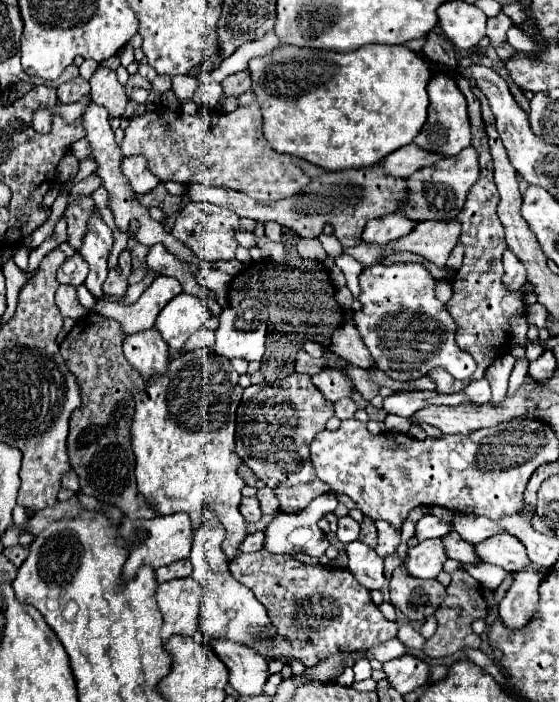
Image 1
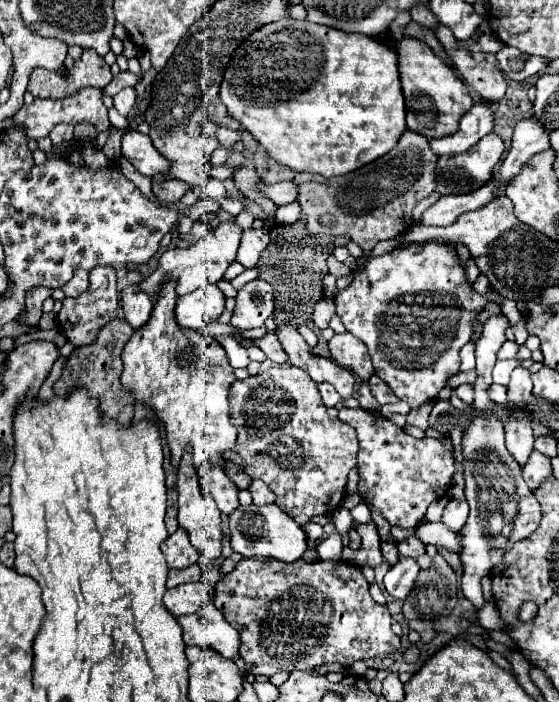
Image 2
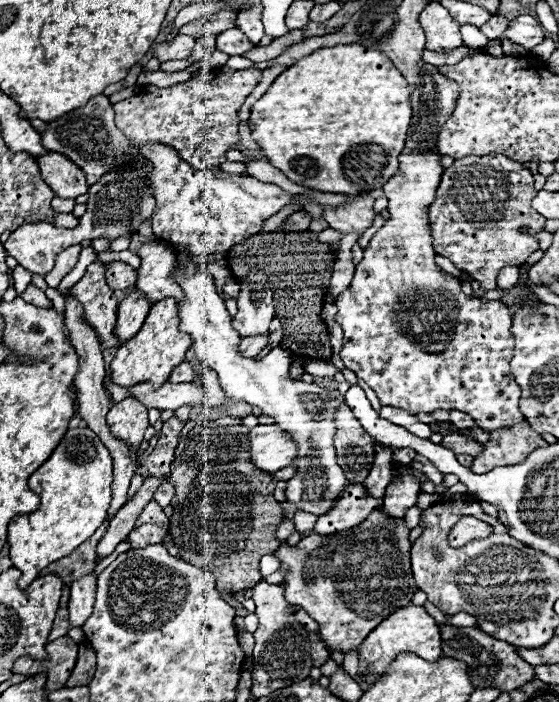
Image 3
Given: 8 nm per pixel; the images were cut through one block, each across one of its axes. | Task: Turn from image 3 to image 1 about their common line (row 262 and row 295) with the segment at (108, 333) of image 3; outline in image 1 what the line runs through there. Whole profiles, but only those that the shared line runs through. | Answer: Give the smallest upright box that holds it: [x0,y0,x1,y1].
[80,218,112,298]

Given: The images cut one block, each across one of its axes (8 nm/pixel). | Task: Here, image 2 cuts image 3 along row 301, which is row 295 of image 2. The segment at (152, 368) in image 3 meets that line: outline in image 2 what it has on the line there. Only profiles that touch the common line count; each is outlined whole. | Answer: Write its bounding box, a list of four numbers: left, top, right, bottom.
[122,282,236,470]

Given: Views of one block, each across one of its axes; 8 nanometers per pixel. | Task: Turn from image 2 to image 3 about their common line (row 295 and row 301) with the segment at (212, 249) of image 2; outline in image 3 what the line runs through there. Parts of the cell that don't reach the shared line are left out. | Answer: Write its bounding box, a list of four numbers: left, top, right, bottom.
[138,242,184,302]

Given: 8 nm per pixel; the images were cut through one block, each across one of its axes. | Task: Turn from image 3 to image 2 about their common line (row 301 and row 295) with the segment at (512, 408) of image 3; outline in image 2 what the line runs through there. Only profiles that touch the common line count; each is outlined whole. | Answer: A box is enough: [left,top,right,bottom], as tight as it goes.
[334,242,502,408]

